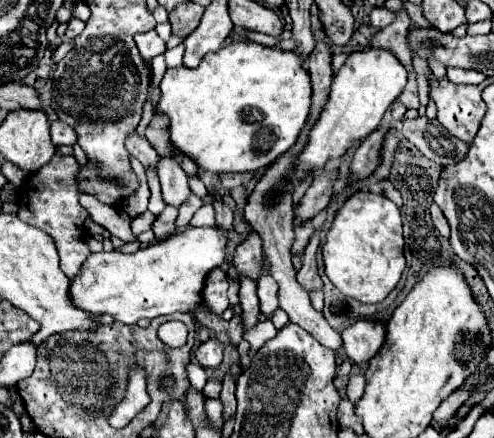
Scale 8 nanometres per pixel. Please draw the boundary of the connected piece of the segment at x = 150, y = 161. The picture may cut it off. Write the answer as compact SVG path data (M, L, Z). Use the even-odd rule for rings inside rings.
M134 132L134 134L128 136L126 148L130 150L130 154L134 154L134 156L142 162L142 166L144 166L146 170L148 170L148 168L156 170L156 168L158 168L160 156L158 156L158 152L148 144L146 138L140 138L140 136Z

